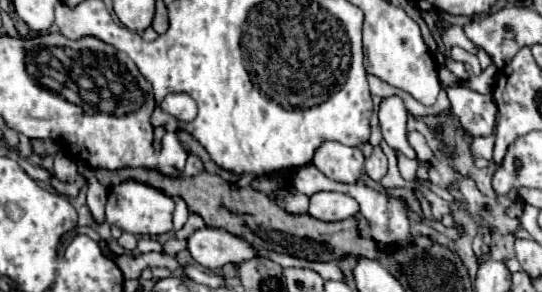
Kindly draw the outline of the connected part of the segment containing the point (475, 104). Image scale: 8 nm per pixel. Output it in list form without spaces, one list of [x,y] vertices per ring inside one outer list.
[[[449,88],[447,96],[451,100],[453,114],[469,136],[475,138],[493,134],[497,106],[491,102],[491,94],[483,96],[467,88]]]

